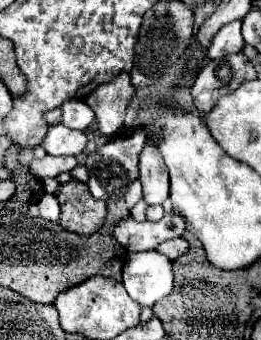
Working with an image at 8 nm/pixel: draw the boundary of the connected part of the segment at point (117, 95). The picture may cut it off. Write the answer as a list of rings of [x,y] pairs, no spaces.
[[[119,73],[115,81],[97,85],[85,97],[85,103],[95,109],[95,119],[101,135],[111,137],[123,127],[125,109],[133,95],[135,95],[135,87],[129,81],[129,73]]]

